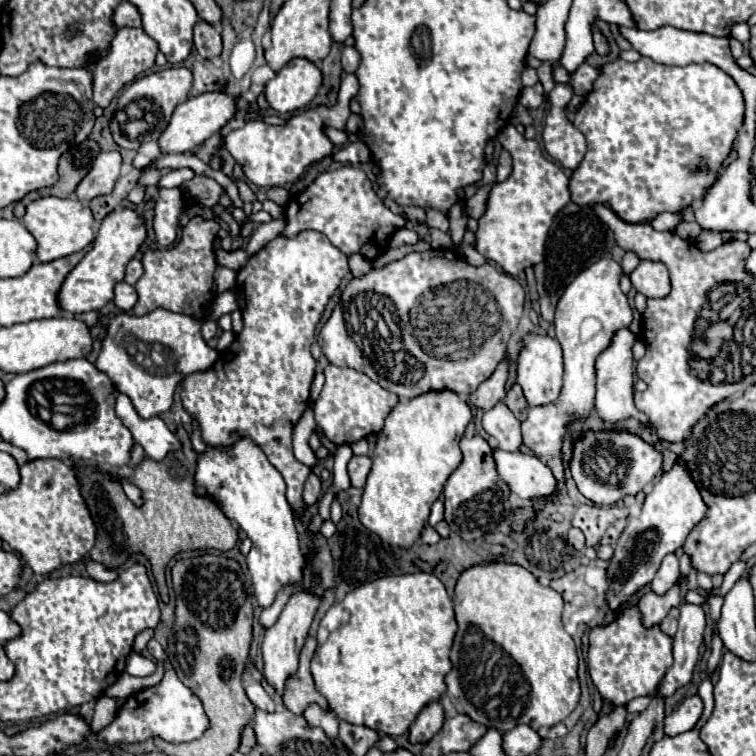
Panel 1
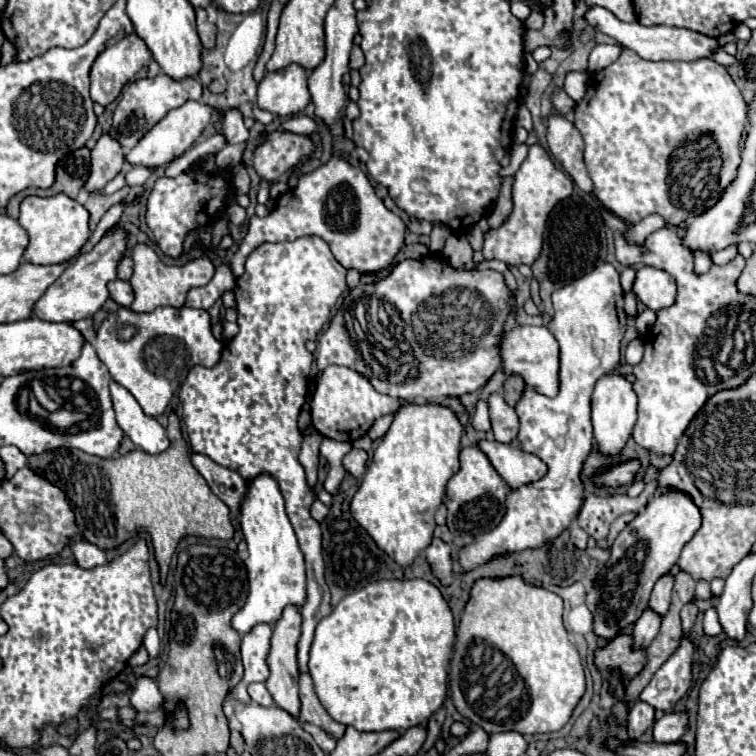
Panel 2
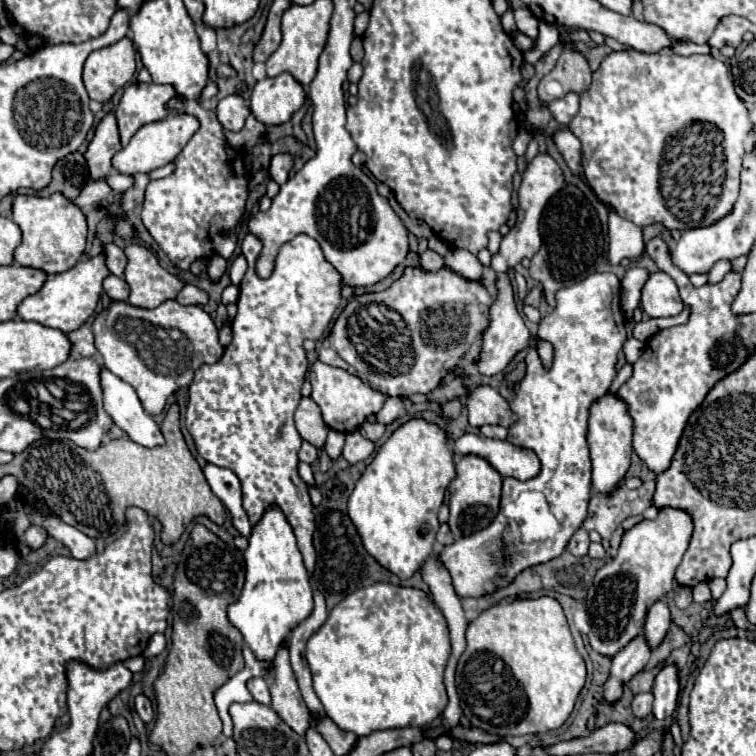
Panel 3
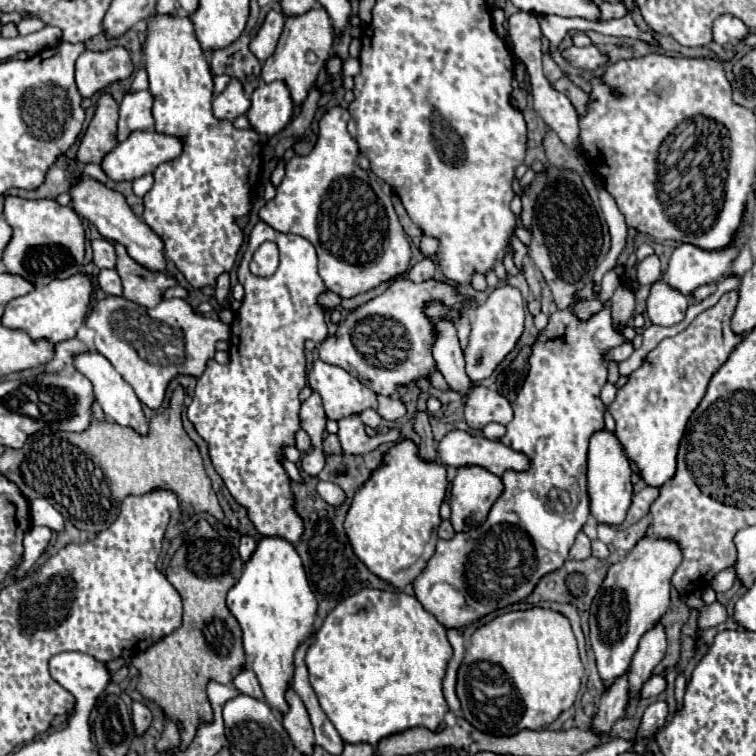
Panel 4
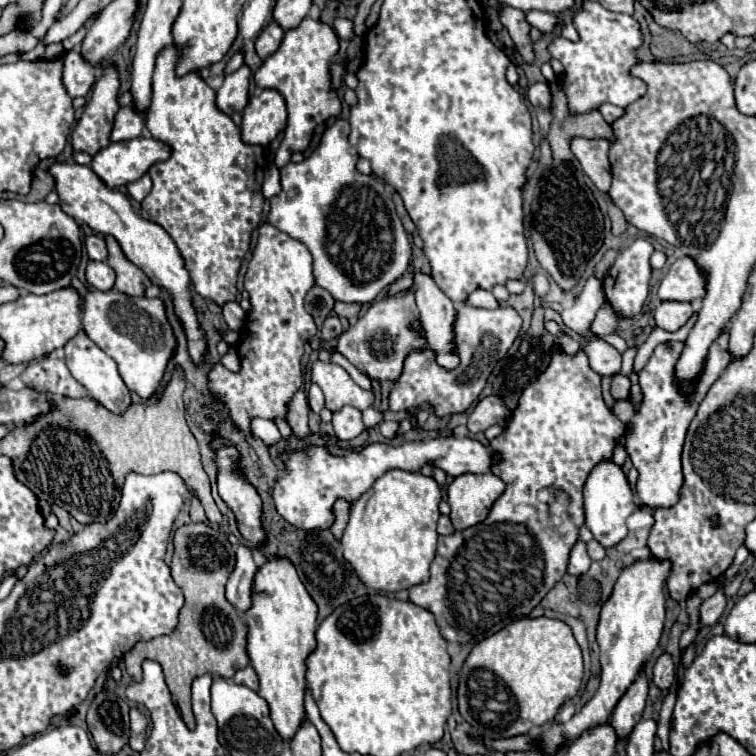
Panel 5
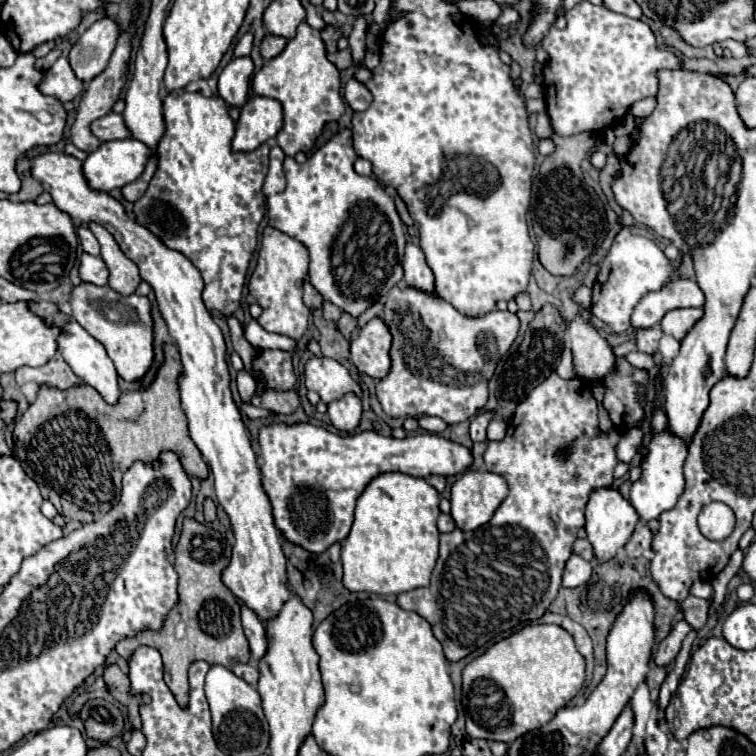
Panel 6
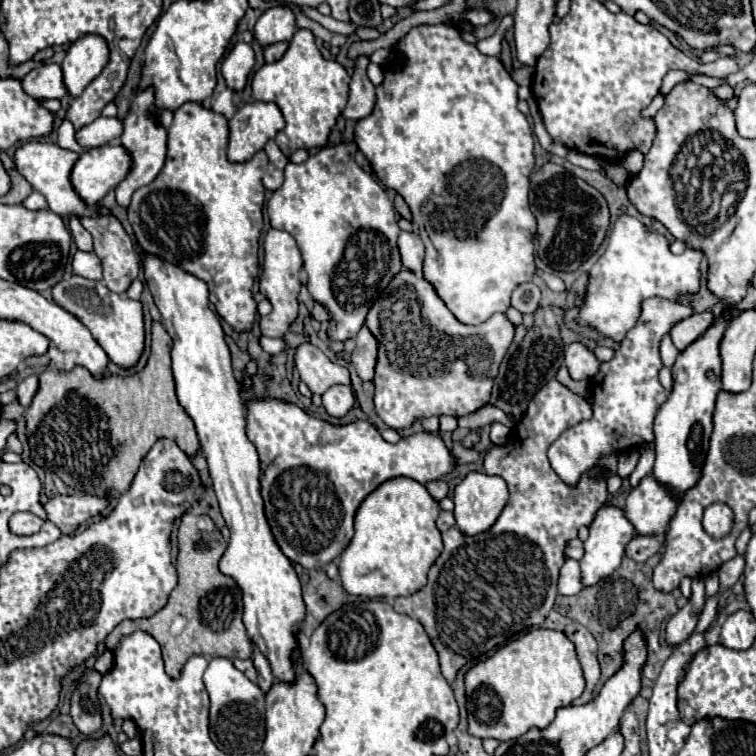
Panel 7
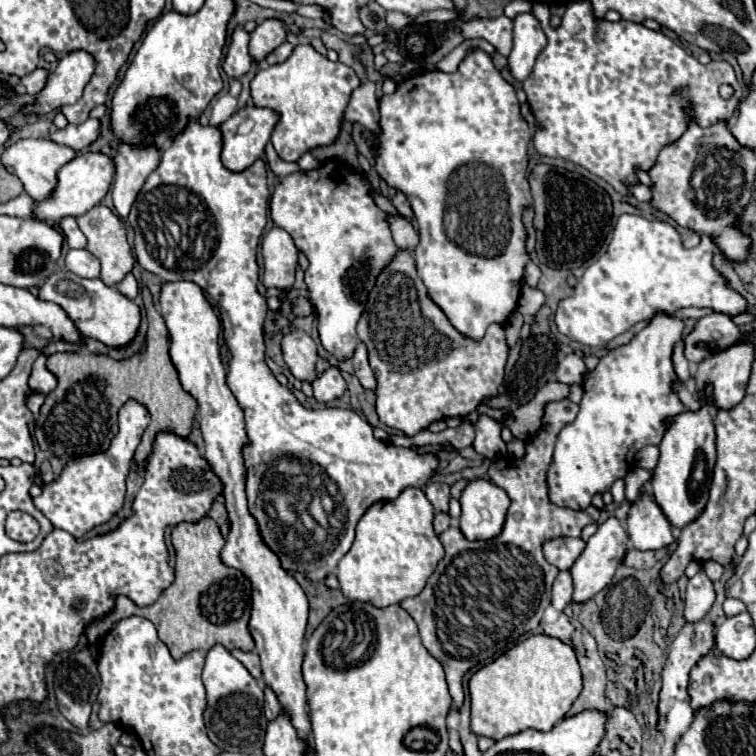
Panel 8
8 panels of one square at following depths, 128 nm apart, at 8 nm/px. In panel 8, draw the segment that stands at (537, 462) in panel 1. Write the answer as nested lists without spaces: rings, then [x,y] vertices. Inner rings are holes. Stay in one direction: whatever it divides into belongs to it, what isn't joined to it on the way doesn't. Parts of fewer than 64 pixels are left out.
[[[190,122],[188,128],[174,138],[174,144],[170,148],[166,148],[160,156],[160,164],[156,166],[156,170],[148,176],[146,184],[142,186],[140,194],[136,196],[136,202],[130,210],[128,216],[128,224],[134,228],[134,252],[138,258],[138,264],[142,268],[146,268],[148,272],[156,274],[160,280],[164,282],[178,282],[178,280],[190,280],[196,282],[198,286],[204,286],[206,298],[212,306],[218,308],[220,312],[220,322],[222,322],[222,332],[226,338],[226,346],[230,350],[230,366],[228,366],[228,386],[234,392],[238,404],[244,410],[244,420],[246,420],[246,436],[248,436],[248,444],[244,446],[244,468],[246,468],[246,496],[248,496],[248,510],[250,514],[256,518],[260,536],[264,540],[264,544],[280,558],[280,564],[284,570],[296,570],[302,572],[308,580],[312,582],[320,582],[324,580],[328,574],[336,572],[336,566],[340,562],[340,558],[350,550],[352,542],[354,542],[354,528],[356,522],[362,518],[362,514],[376,502],[388,502],[398,498],[398,494],[410,486],[414,488],[422,488],[430,476],[434,474],[438,460],[434,454],[424,454],[420,456],[416,450],[410,448],[398,448],[394,444],[386,444],[384,440],[376,440],[372,434],[372,426],[358,416],[354,410],[342,410],[342,408],[320,408],[320,410],[308,410],[304,408],[296,396],[290,392],[288,386],[282,386],[276,376],[272,374],[272,370],[266,366],[266,346],[264,346],[264,318],[268,314],[268,306],[266,306],[266,298],[260,296],[258,292],[258,264],[256,264],[256,246],[258,246],[258,238],[266,226],[268,220],[268,202],[270,202],[270,192],[266,186],[266,166],[262,160],[258,160],[258,166],[250,166],[240,174],[234,174],[230,170],[226,170],[220,162],[220,152],[222,152],[222,134],[216,126],[200,126],[200,122]]]

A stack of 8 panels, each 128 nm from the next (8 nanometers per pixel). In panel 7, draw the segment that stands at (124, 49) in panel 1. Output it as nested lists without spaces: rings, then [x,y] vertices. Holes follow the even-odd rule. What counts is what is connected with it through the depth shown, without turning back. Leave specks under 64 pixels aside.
[[[46,64],[30,70],[22,80],[22,88],[32,98],[60,100],[66,96],[66,88],[62,82],[62,68],[58,64]]]

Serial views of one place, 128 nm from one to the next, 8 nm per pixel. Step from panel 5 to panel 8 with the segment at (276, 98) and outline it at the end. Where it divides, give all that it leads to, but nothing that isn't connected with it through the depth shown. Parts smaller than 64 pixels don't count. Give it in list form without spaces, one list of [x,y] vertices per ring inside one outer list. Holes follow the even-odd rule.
[[[256,106],[240,108],[234,116],[230,116],[226,122],[220,124],[220,132],[222,132],[222,164],[230,172],[244,172],[246,168],[250,168],[262,156],[276,122],[278,122],[278,116],[270,108],[256,108]]]

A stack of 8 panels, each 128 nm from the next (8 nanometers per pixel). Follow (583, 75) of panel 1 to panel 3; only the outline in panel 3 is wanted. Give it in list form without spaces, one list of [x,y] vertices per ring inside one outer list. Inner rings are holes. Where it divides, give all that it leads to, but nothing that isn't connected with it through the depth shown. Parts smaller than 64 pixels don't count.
[[[570,92],[570,94],[566,94],[564,98],[560,98],[560,100],[552,100],[550,104],[548,104],[548,110],[550,110],[550,114],[552,114],[552,118],[558,122],[558,124],[562,124],[562,126],[568,126],[570,124],[570,120],[576,116],[576,112],[578,112],[578,94],[574,94],[574,92]]]

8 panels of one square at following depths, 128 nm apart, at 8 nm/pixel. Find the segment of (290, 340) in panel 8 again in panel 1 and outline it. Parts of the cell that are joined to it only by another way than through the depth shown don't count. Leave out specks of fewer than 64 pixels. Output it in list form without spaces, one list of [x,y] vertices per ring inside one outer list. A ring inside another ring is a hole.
[[[328,364],[324,368],[324,374],[326,382],[320,392],[320,398],[314,402],[314,414],[318,428],[336,446],[352,444],[358,442],[360,438],[366,438],[368,434],[378,432],[384,426],[388,412],[392,412],[392,408],[398,404],[396,394],[384,390],[380,384],[376,384],[358,370]]]

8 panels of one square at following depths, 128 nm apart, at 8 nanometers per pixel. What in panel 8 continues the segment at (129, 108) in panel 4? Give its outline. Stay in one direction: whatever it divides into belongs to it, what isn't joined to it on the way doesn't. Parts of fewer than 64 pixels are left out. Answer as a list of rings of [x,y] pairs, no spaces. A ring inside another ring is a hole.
[[[88,118],[84,124],[68,124],[62,130],[54,128],[48,138],[56,144],[70,146],[74,150],[82,150],[98,138],[98,128],[100,128],[100,122],[94,118]]]

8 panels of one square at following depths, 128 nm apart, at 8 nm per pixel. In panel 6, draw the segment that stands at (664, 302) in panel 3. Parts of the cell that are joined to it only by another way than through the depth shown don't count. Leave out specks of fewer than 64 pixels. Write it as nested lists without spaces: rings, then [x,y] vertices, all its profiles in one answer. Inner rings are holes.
[[[678,308],[678,310],[670,310],[662,318],[660,326],[662,326],[664,334],[670,334],[676,340],[682,340],[702,316],[704,316],[702,308]]]

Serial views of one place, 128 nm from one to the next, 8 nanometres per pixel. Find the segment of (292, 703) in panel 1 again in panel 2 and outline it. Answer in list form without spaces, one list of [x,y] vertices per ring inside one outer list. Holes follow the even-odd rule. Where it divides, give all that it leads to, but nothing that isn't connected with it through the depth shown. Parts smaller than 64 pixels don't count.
[[[310,674],[300,676],[300,700],[302,700],[300,722],[308,722],[318,728],[324,728],[324,732],[328,732],[334,740],[340,740],[340,736],[344,736],[346,726],[338,724],[336,720],[332,720],[328,716],[328,712],[324,710],[324,706],[320,704],[320,700],[314,692],[314,684],[312,684]]]

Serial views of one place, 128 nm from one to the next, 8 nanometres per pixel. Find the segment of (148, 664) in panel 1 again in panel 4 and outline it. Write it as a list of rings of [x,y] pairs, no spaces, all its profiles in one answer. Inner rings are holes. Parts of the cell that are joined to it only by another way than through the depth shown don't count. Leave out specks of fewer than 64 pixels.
[[[134,702],[134,704],[132,704],[132,722],[134,722],[136,734],[142,736],[142,734],[150,728],[150,724],[152,724],[152,714],[150,714],[150,710],[148,710],[144,704]]]

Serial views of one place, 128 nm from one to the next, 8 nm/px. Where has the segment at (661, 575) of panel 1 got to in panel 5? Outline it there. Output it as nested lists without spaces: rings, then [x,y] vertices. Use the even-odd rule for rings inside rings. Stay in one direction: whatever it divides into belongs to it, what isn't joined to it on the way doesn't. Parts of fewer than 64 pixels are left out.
[[[642,672],[640,678],[622,696],[610,718],[610,726],[614,728],[618,740],[626,740],[634,730],[634,726],[640,722],[646,696],[648,696],[648,682],[646,682],[646,674]]]

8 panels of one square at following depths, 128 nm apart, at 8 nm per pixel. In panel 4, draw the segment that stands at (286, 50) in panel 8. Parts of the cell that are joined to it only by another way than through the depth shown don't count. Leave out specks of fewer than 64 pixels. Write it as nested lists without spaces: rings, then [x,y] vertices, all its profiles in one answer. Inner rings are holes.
[[[270,10],[268,16],[266,16],[266,20],[264,20],[264,24],[262,24],[262,28],[252,38],[250,50],[254,52],[254,56],[260,62],[264,62],[276,50],[278,38],[280,38],[282,28],[284,28],[284,20],[286,20],[286,16],[280,10]]]

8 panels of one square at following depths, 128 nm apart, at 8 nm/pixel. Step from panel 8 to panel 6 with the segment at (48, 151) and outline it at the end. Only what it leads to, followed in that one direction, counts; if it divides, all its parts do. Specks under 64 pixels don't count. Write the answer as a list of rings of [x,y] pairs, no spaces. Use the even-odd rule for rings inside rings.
[[[42,152],[32,160],[30,172],[52,196],[52,204],[58,210],[66,212],[72,220],[104,226],[120,242],[126,256],[138,264],[142,280],[154,290],[158,310],[180,352],[182,372],[178,376],[178,390],[182,410],[188,418],[190,438],[196,442],[214,474],[218,504],[228,514],[236,538],[232,558],[228,568],[222,572],[222,580],[244,602],[244,606],[250,608],[262,624],[266,624],[278,616],[282,604],[292,596],[284,568],[286,558],[280,546],[280,534],[272,520],[268,494],[260,484],[260,470],[248,430],[232,398],[226,342],[222,330],[202,302],[204,282],[198,268],[184,254],[166,248],[152,232],[136,224],[136,220],[130,220],[116,198],[106,192],[92,190],[82,174],[82,162],[78,158],[64,152]]]

